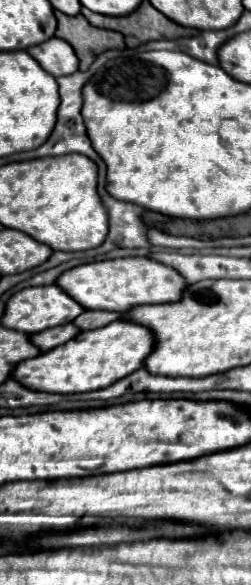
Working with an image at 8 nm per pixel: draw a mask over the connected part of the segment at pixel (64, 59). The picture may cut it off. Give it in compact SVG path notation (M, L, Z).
M50 38L48 42L36 44L26 50L36 58L36 62L54 78L64 74L74 74L78 70L78 58L72 46L60 38Z

